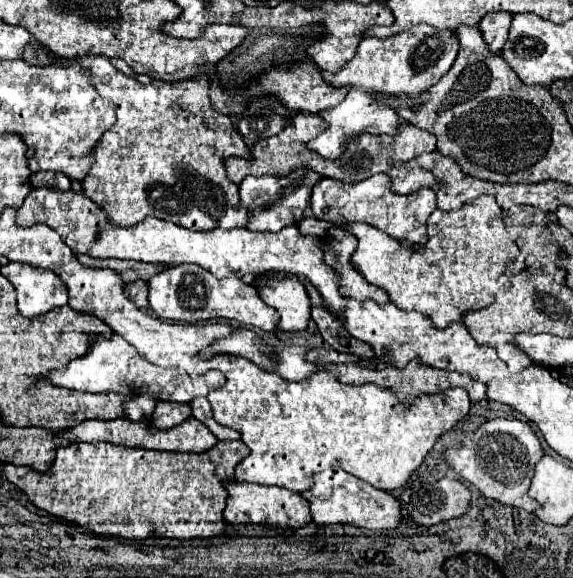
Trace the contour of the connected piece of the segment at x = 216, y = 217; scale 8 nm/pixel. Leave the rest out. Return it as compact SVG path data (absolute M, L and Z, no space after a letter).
M82 57L79 63L81 67L91 69L91 81L97 93L105 99L111 99L117 111L117 123L103 135L93 153L95 165L81 183L83 193L93 203L97 203L115 225L129 227L137 221L143 221L147 215L177 223L193 231L209 231L217 227L233 229L247 225L249 209L241 205L239 187L227 179L223 159L251 159L251 151L247 149L243 137L235 131L229 117L217 113L211 107L209 77L205 73L179 83L151 81L149 85L143 85L115 69L107 57Z

